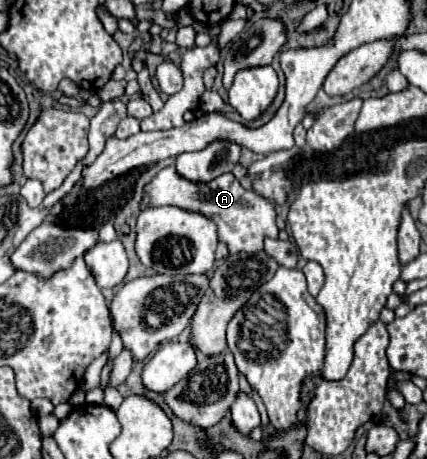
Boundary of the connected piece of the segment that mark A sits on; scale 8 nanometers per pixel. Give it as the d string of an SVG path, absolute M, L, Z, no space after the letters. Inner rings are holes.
M168 165L150 183L146 183L144 197L138 207L140 211L144 211L150 207L170 205L170 207L180 207L186 211L202 213L204 217L212 219L218 225L218 241L228 247L230 255L236 255L236 253L256 253L262 249L266 237L270 239L278 237L278 227L274 223L274 209L260 207L260 205L270 205L270 203L266 201L254 203L254 199L258 199L258 195L250 189L244 189L232 173L224 173L208 183L196 183L196 181L188 181L182 175L178 175L174 165ZM258 217L262 219L262 229L256 235L254 223L258 221Z

